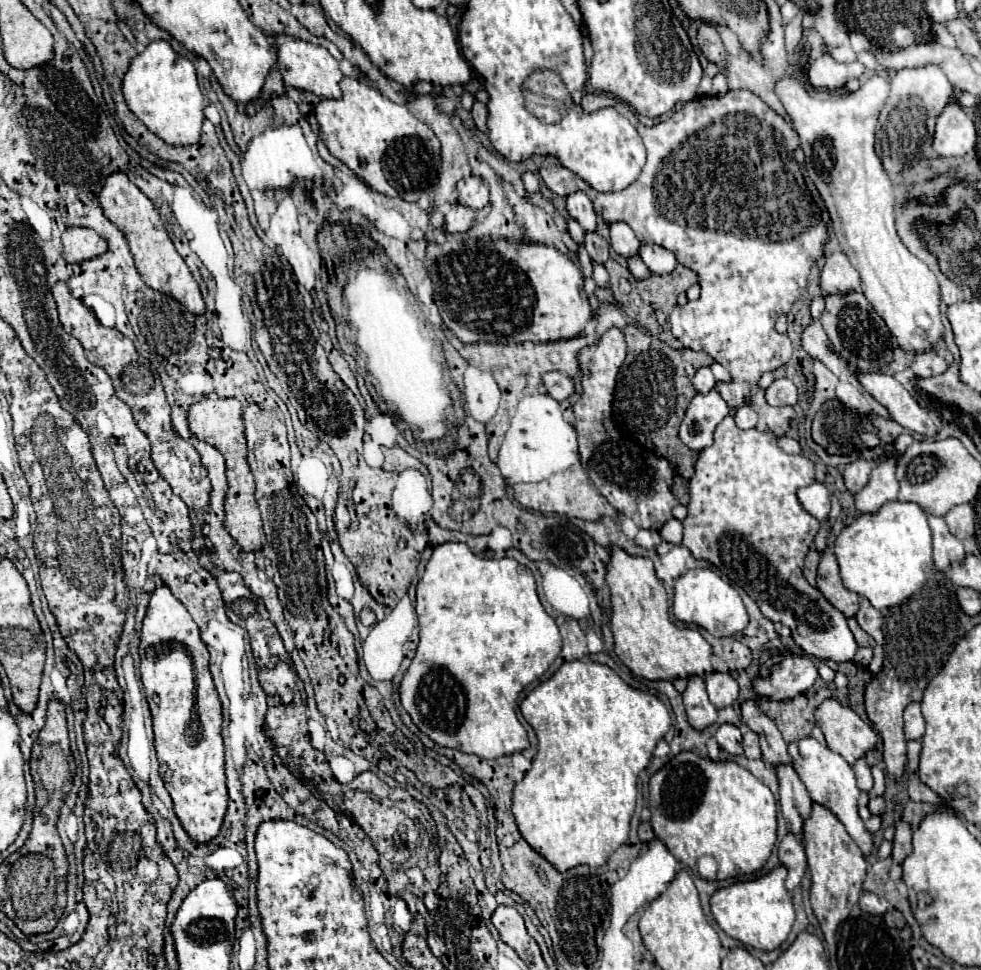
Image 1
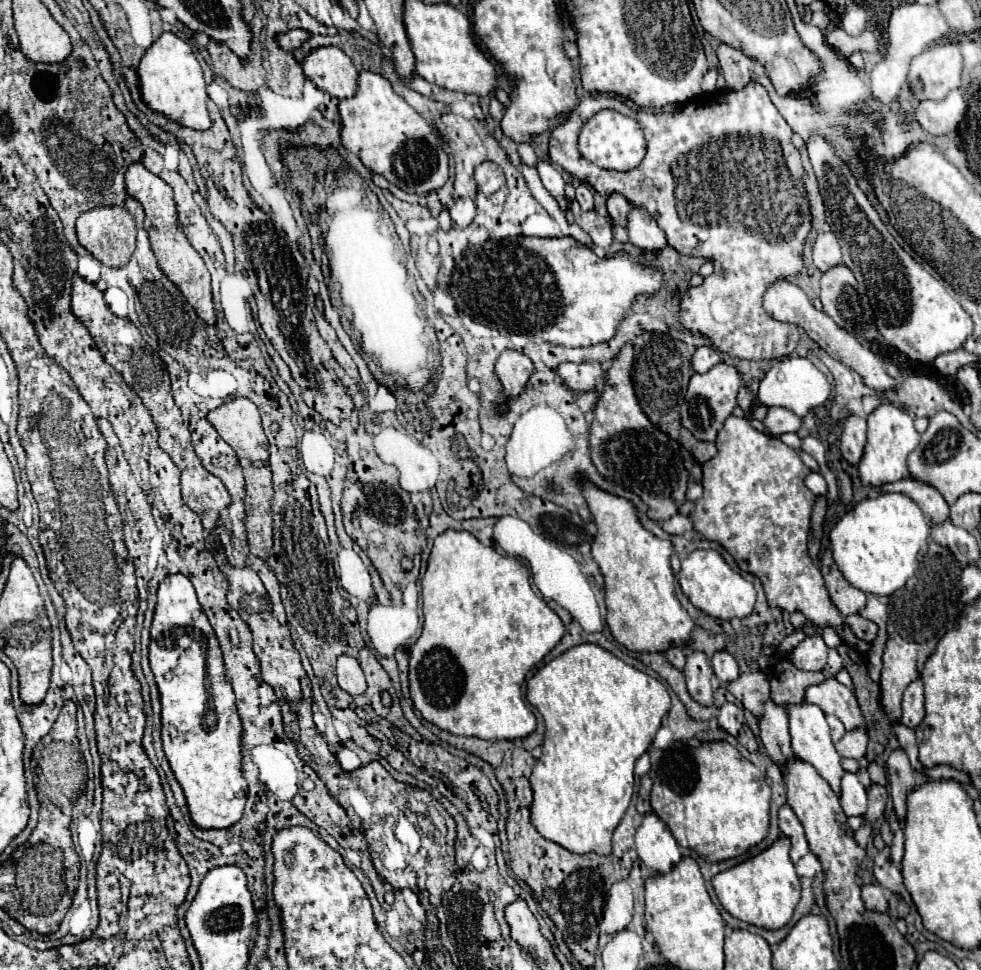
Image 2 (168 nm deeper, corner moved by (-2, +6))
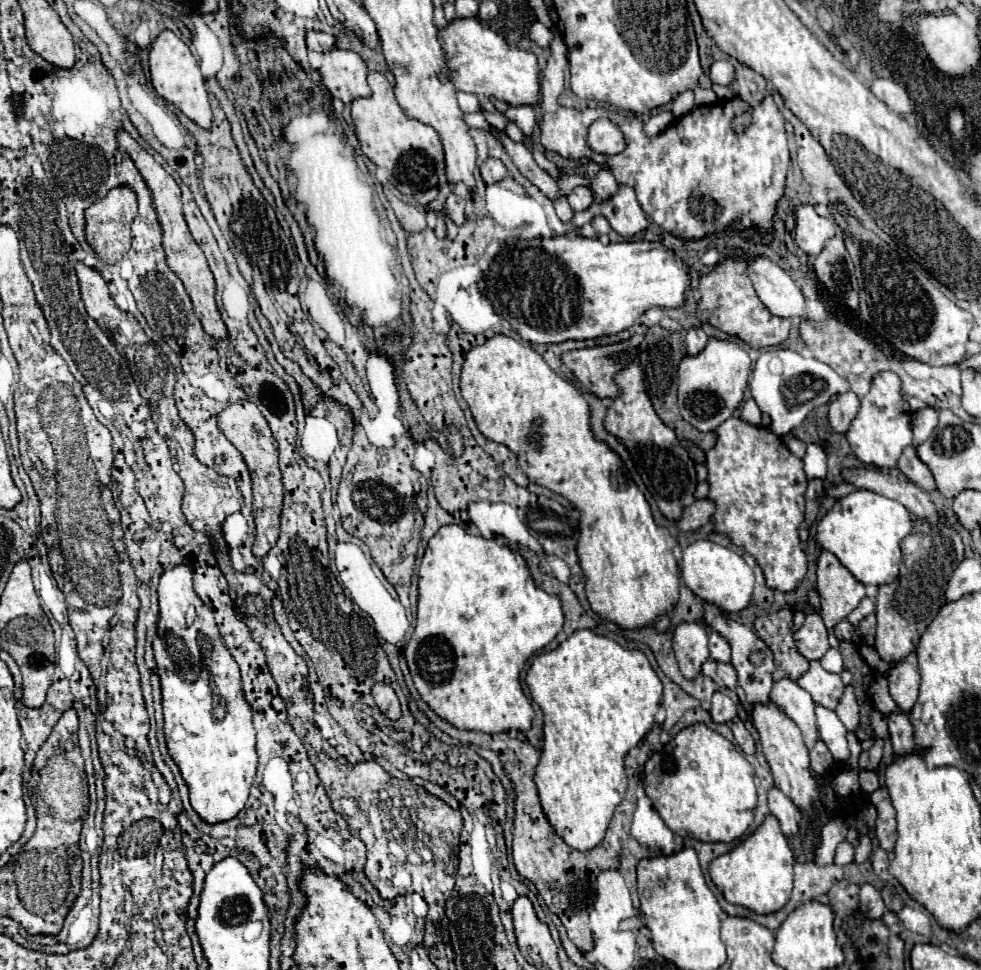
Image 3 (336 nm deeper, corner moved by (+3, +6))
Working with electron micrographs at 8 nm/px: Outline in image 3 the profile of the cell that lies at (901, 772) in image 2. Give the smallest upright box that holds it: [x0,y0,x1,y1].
[887,710,915,754]

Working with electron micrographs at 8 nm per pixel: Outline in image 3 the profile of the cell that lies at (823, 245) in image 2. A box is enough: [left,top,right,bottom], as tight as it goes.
[795,204,837,256]

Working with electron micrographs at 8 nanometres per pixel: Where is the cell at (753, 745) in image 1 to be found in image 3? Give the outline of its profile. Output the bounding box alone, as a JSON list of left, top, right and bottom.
[733,722,755,754]

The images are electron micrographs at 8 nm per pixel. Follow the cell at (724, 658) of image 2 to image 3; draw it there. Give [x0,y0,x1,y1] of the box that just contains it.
[709,632,731,662]

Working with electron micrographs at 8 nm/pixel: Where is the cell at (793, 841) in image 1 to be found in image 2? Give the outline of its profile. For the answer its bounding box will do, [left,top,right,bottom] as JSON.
[778,806,810,864]

